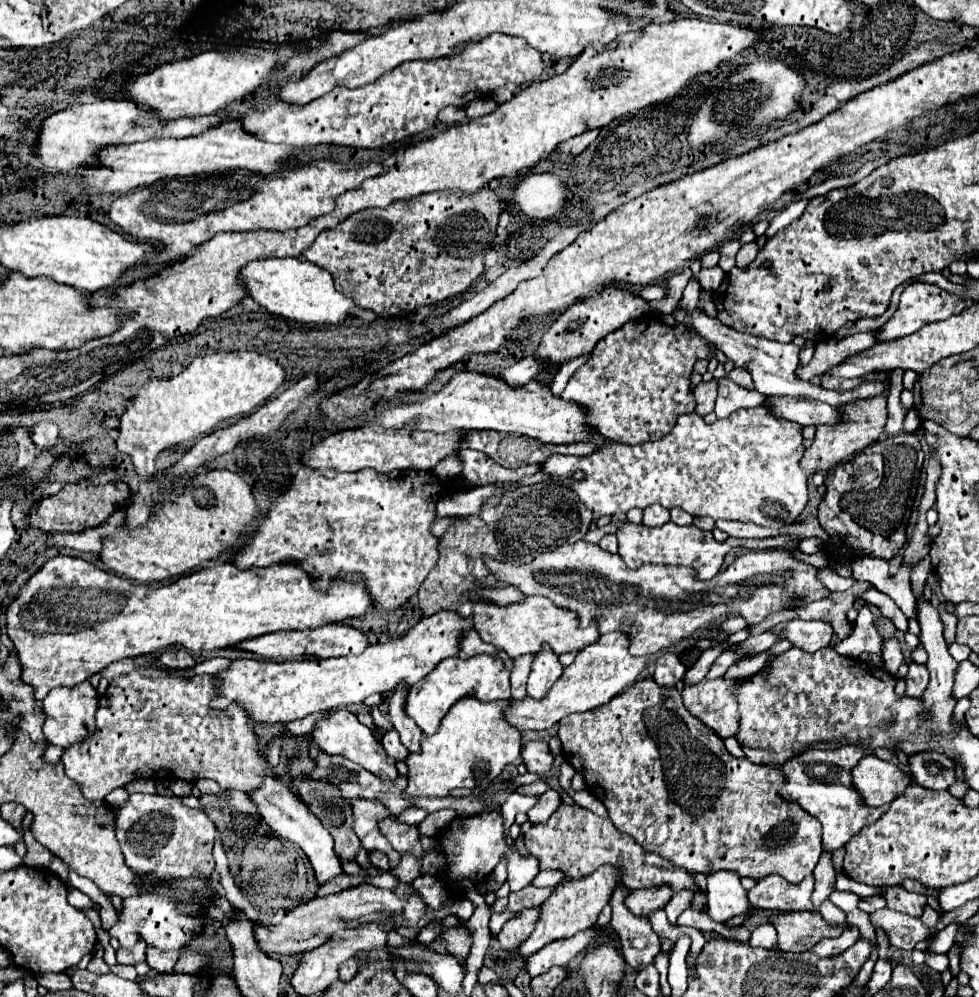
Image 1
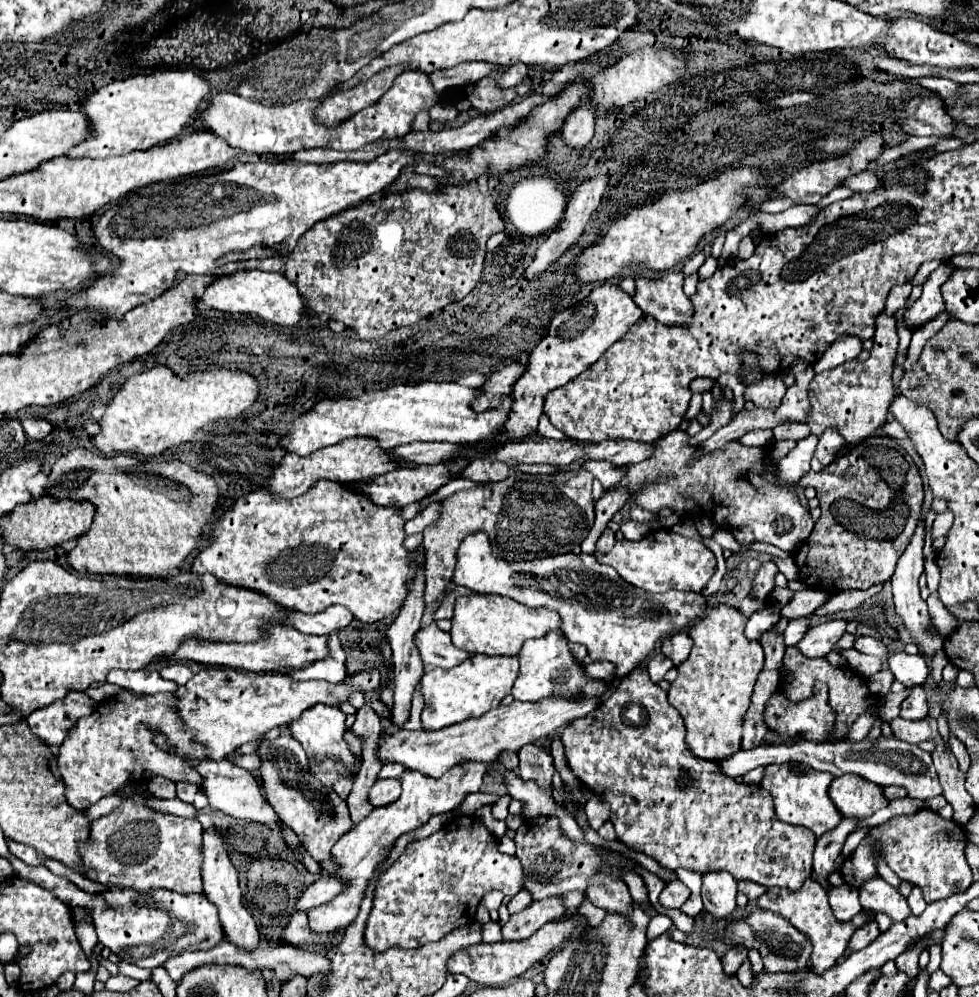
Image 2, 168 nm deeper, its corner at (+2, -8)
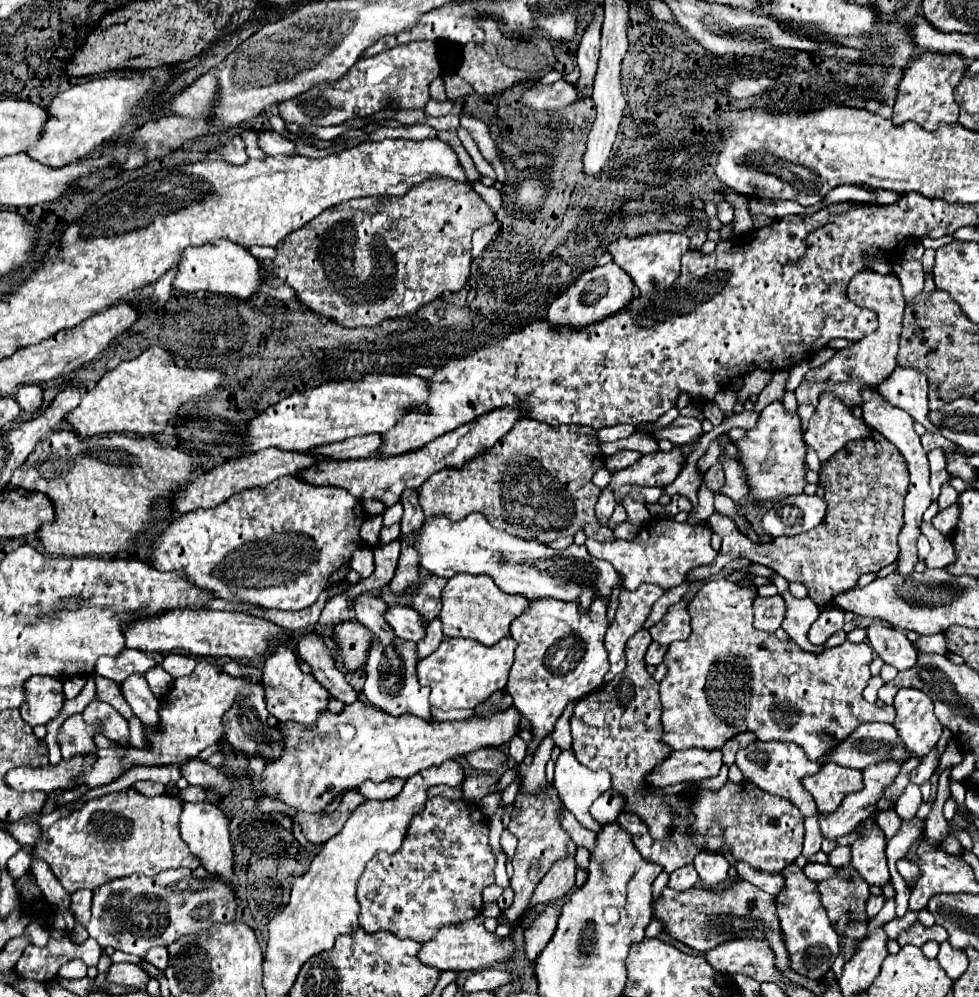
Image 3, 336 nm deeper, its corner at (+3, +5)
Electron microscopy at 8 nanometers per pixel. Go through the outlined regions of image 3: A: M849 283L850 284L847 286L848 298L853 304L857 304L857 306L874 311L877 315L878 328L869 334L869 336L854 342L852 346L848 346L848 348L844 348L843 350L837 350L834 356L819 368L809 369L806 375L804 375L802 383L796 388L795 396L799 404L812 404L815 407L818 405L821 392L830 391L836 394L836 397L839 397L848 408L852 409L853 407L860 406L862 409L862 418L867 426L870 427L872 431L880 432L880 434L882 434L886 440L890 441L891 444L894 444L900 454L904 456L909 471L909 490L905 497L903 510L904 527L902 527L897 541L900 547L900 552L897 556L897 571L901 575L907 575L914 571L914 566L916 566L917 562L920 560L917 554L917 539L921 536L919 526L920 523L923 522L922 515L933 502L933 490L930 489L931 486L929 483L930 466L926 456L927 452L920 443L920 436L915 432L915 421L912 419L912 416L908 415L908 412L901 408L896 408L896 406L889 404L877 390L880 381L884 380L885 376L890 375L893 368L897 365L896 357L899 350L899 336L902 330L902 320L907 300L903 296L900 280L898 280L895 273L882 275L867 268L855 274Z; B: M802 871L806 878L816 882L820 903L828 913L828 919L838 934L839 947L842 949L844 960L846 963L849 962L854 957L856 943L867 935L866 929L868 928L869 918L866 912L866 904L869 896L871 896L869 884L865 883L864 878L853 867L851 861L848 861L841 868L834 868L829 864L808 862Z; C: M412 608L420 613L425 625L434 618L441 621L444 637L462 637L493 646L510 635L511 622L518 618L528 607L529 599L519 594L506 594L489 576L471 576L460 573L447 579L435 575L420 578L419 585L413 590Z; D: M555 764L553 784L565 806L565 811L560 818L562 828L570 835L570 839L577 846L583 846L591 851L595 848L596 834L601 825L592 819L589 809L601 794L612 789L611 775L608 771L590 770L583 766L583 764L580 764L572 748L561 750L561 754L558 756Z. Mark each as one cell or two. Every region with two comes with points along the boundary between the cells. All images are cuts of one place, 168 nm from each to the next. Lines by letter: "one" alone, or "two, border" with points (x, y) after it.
A: two, border (876, 388), (867, 386), (860, 393), (860, 406)
B: two, border (840, 868), (836, 875), (816, 883)
C: two, border (447, 579), (441, 591), (441, 608), (437, 616)
D: two, border (565, 811), (569, 811), (583, 825), (597, 832)

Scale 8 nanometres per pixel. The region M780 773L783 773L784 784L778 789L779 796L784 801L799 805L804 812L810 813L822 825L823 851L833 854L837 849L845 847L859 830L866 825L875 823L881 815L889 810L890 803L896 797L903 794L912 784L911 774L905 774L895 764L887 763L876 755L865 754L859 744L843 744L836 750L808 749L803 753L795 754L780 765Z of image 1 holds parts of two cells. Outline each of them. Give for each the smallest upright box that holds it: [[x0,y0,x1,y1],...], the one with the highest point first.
[[778,744,890,854],[851,754,912,807]]

